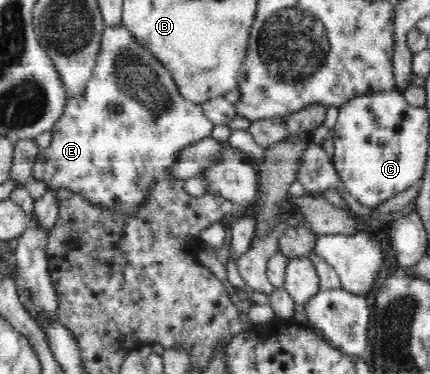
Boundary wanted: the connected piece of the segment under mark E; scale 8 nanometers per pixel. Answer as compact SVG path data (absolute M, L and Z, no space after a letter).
M123 24L103 28L94 75L83 92L83 95L67 100L63 116L55 124L49 147L39 150L33 164L33 177L45 182L48 188L67 188L97 208L102 206L124 214L135 214L147 196L151 196L155 180L169 176L179 152L193 142L210 138L214 128L198 104L179 95L171 74L146 47L132 38Z

